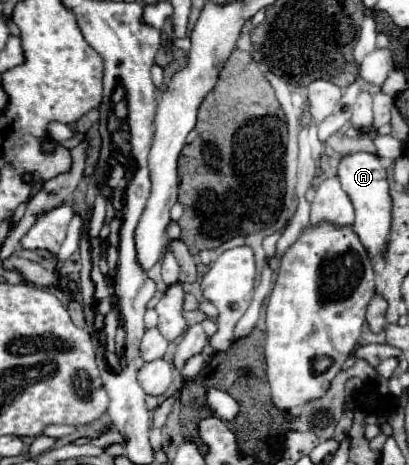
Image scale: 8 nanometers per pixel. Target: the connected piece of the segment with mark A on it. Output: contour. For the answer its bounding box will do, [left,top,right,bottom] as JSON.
[338,152,392,256]

